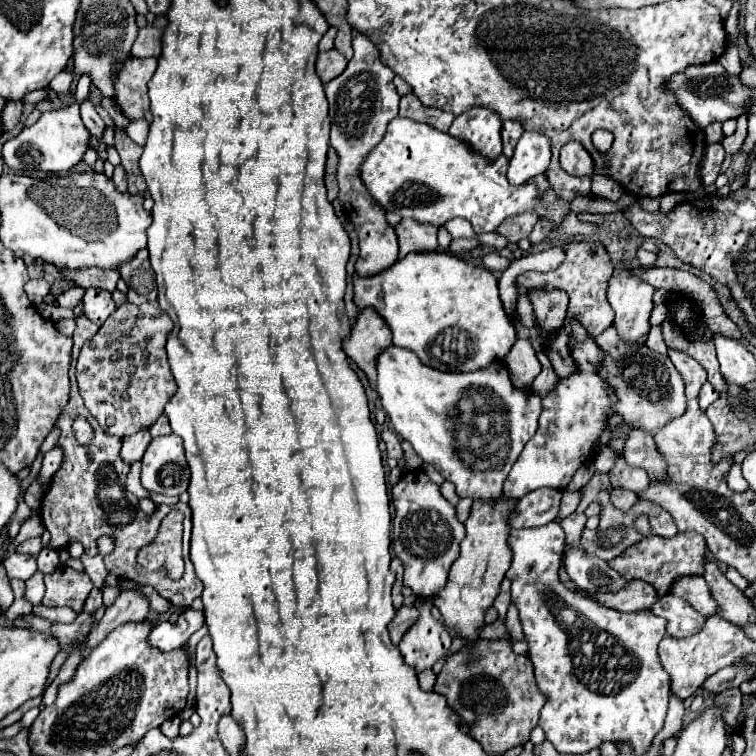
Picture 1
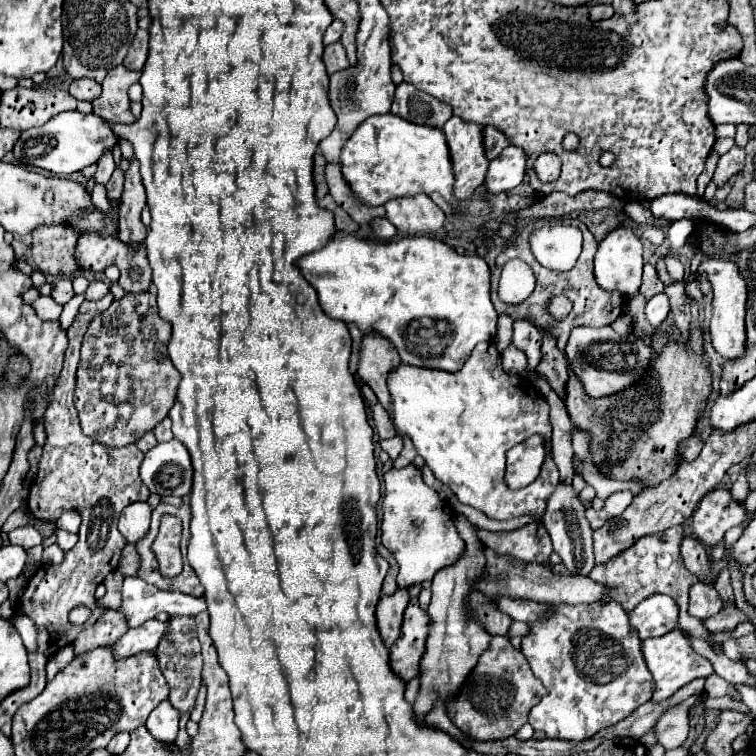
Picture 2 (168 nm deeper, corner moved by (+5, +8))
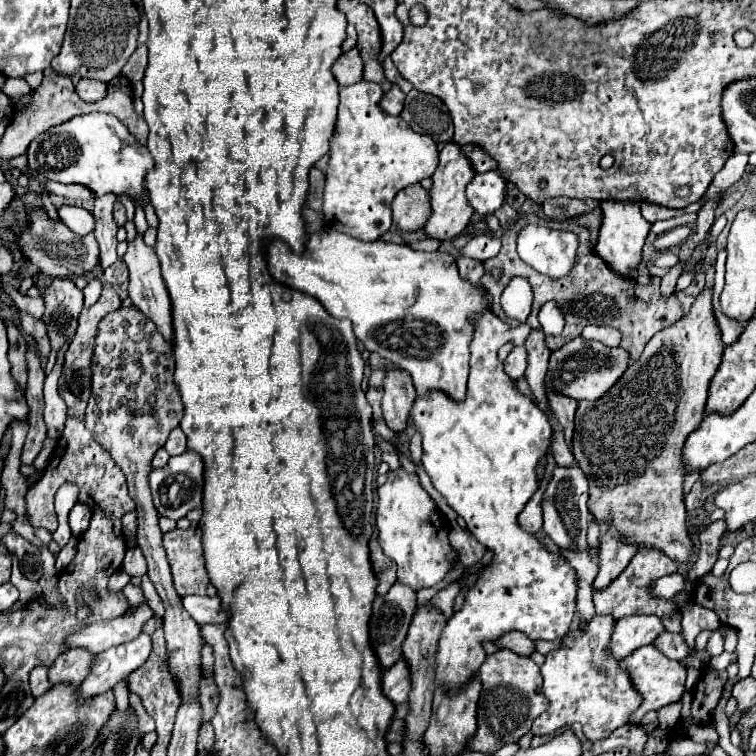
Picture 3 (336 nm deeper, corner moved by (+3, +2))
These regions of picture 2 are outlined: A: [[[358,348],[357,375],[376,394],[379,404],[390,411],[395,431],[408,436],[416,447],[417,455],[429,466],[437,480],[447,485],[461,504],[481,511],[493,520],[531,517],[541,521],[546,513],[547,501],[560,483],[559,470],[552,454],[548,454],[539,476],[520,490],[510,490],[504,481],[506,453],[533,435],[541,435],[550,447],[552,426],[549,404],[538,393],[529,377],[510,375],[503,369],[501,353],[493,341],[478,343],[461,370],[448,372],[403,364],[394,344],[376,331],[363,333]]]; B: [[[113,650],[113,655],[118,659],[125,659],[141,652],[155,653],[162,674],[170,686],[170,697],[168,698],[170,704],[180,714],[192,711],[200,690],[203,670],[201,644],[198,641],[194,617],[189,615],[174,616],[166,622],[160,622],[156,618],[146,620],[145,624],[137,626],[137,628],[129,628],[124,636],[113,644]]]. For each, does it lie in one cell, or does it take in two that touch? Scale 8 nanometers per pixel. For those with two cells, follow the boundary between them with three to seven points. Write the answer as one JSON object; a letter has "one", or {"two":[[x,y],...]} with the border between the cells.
{"A":{"two":[[401,361],[385,377],[385,384],[390,397],[390,410]]},"B":{"two":[[169,621],[161,636],[161,640],[155,647],[155,652]]}}

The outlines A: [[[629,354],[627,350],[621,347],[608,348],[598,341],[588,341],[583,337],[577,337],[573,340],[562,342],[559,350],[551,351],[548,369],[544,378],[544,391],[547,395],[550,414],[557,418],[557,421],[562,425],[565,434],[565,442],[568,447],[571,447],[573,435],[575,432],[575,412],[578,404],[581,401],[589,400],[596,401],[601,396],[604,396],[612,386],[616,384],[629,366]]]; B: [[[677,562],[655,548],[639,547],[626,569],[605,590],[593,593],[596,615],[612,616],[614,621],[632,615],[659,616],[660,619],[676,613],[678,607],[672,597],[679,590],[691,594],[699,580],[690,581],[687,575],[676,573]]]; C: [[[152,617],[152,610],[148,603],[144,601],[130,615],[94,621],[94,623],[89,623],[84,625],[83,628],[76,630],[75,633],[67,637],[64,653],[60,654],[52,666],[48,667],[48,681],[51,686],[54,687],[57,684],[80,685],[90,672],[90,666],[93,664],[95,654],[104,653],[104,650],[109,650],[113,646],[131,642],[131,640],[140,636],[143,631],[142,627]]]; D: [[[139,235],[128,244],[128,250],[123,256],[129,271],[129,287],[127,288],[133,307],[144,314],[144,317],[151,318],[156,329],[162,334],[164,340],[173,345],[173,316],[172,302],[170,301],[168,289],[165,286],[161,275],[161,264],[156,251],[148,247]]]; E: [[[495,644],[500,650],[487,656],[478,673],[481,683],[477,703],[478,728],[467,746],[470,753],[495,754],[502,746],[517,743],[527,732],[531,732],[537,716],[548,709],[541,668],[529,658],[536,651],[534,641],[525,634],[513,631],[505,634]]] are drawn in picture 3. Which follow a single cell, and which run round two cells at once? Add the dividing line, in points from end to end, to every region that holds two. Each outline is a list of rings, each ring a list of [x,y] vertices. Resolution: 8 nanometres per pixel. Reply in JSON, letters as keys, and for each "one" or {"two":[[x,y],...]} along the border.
{"A":{"two":[[546,394],[553,391],[572,397],[579,402]]},"B":{"two":[[675,573],[660,577],[650,590],[650,593],[656,598],[671,599]]},"C":{"two":[[66,650],[82,648],[87,649],[94,655]]},"D":"one","E":{"two":[[500,649],[511,649],[519,655],[528,657]]}}

